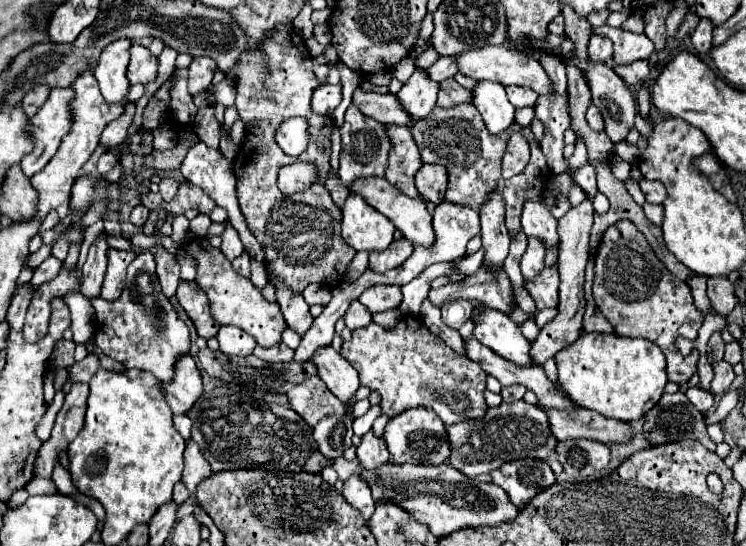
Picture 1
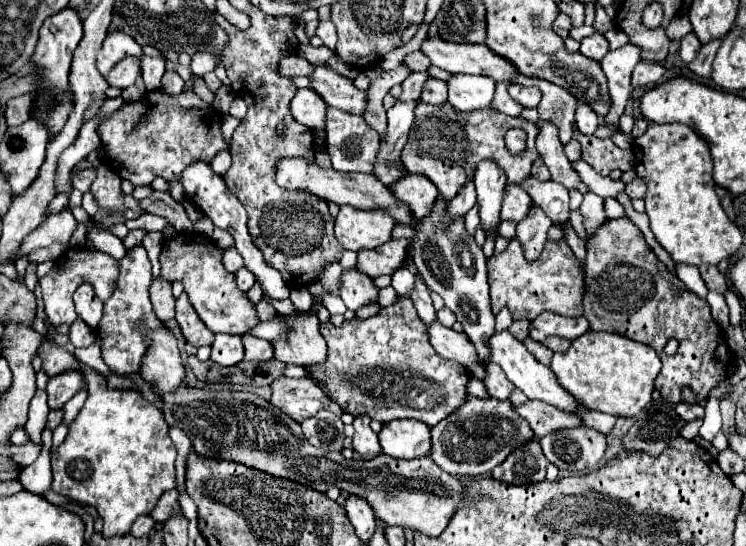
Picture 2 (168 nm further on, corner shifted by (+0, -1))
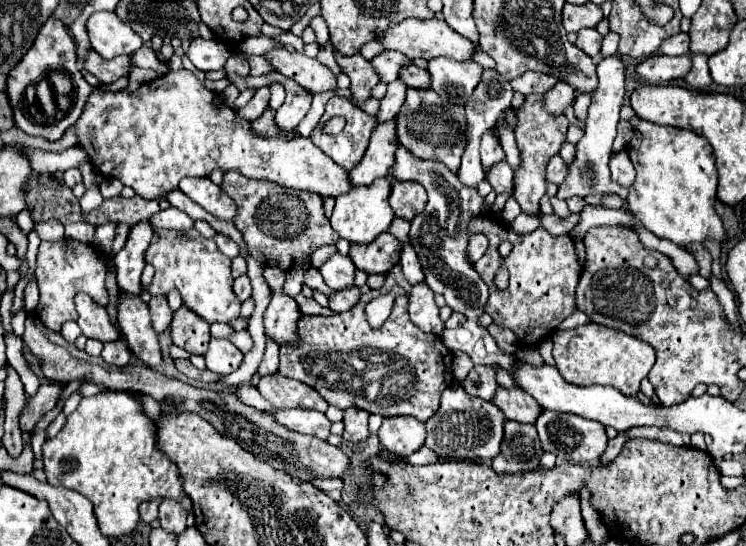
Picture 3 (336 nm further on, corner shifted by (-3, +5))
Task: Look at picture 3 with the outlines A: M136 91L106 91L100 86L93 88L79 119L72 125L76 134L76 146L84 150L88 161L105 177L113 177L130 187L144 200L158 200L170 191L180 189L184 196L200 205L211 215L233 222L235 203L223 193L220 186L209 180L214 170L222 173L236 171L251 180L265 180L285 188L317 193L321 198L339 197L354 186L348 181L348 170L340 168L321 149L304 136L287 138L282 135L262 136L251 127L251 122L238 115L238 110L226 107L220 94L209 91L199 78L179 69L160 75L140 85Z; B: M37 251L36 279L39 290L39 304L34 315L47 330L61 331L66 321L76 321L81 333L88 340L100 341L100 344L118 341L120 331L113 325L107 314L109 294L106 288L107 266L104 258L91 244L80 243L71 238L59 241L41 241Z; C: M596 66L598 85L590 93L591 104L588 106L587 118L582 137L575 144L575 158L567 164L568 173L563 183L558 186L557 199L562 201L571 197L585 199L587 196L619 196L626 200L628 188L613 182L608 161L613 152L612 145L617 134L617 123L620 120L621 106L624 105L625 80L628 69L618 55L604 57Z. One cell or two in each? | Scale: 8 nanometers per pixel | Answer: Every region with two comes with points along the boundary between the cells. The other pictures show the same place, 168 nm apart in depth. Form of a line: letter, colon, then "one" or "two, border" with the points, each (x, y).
A: two, border (208, 177), (184, 177), (178, 183), (178, 188)
B: two, border (105, 308), (96, 304), (85, 293), (80, 292), (73, 299), (78, 314), (76, 321)
C: one

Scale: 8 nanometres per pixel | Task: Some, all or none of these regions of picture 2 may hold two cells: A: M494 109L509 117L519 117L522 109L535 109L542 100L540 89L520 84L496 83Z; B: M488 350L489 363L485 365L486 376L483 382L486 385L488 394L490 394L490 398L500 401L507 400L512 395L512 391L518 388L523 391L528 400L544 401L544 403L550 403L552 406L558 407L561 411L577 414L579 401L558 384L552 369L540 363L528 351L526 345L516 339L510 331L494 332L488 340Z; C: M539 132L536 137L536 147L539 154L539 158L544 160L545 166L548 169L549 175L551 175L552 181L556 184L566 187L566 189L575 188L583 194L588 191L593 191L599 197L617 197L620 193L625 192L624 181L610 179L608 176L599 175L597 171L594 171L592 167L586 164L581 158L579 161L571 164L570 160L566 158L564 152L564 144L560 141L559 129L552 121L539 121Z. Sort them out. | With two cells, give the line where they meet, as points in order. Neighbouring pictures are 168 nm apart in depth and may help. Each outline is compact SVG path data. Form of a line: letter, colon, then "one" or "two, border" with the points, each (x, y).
A: two, border (507, 84), (507, 92), (522, 108)
B: two, border (489, 362), (491, 361), (498, 365), (505, 376), (517, 387)
C: two, border (572, 164), (571, 166), (579, 179), (589, 190)

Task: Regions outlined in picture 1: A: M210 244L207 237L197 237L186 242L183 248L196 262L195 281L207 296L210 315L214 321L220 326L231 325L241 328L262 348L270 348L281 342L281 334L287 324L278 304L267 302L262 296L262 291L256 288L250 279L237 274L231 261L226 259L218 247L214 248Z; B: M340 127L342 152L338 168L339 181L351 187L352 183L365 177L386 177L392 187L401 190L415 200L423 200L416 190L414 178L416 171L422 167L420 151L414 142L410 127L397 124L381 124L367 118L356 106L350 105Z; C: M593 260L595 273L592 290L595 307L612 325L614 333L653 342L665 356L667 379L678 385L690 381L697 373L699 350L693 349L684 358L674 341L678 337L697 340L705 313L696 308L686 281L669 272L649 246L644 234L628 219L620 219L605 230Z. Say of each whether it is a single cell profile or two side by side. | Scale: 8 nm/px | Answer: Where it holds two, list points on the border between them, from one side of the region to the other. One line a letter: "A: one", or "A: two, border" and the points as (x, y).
A: one
B: two, border (385, 124), (384, 129), (390, 142), (390, 148), (387, 151), (385, 176)
C: one

